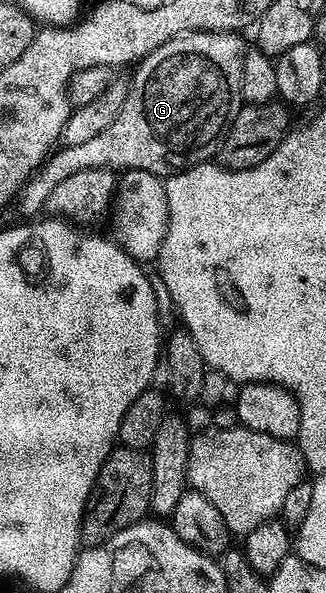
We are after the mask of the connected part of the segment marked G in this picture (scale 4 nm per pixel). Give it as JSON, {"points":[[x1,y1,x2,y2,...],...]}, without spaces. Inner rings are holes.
{"points":[[189,30,185,34,167,40,155,52,141,59,137,70,129,82,127,100,123,100,123,108,119,108,119,116,107,124,99,136,88,139,86,143,62,145,46,159,32,178,26,183,19,195,17,205,25,214,35,216,48,203,50,192,58,187,68,176,75,172,91,168,112,170,143,170,157,177,164,177,183,168,196,167,208,161,218,153,221,140,225,136,233,117,241,111,241,81,243,80,243,60,246,43,241,43,242,35,237,32,220,30]]}

